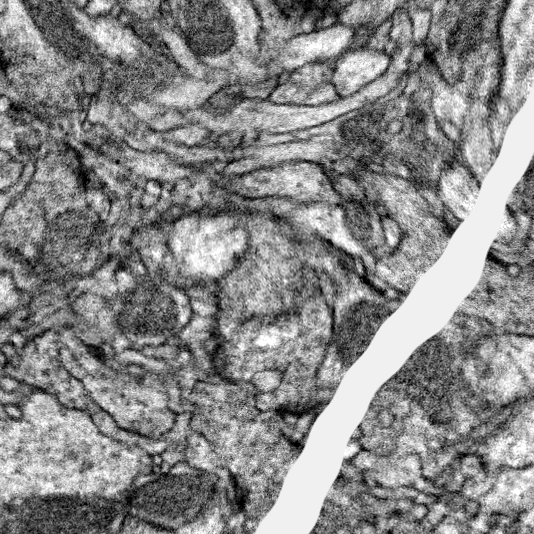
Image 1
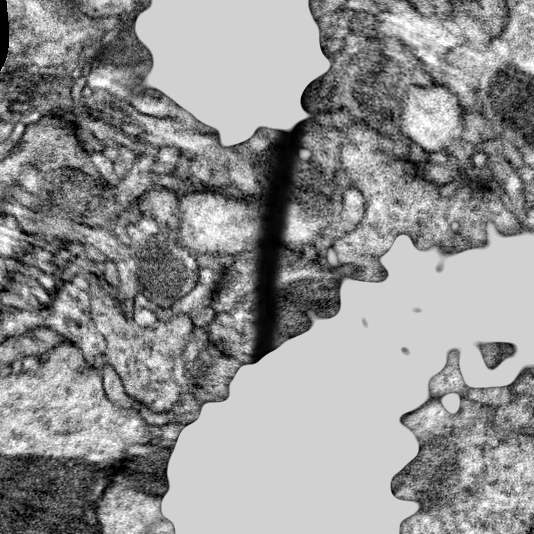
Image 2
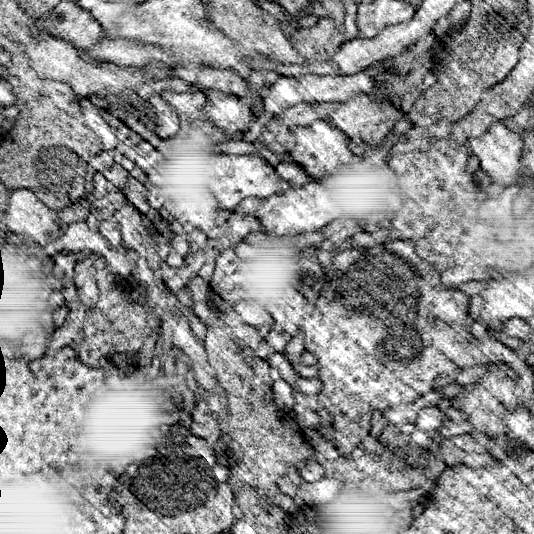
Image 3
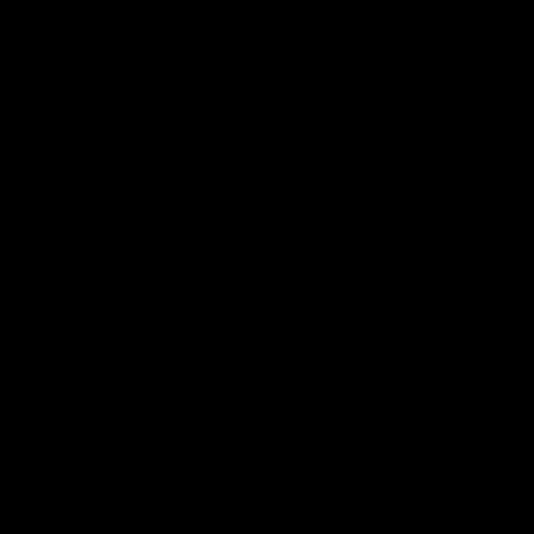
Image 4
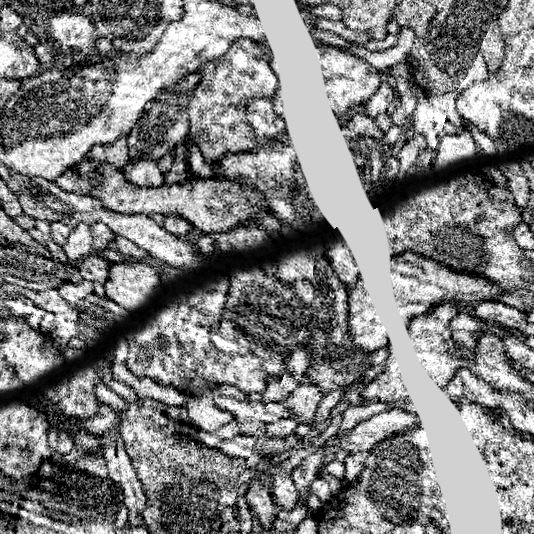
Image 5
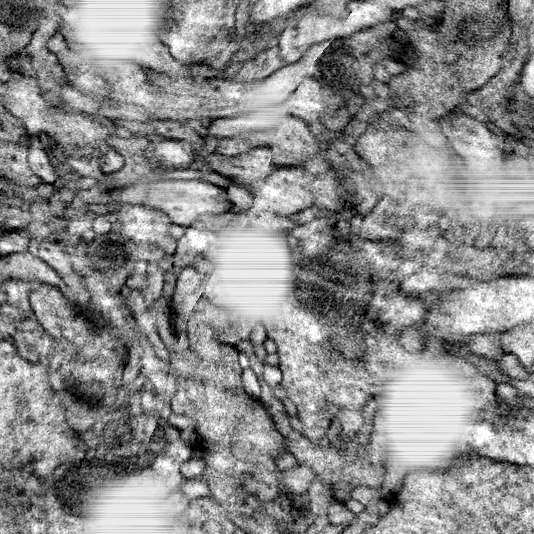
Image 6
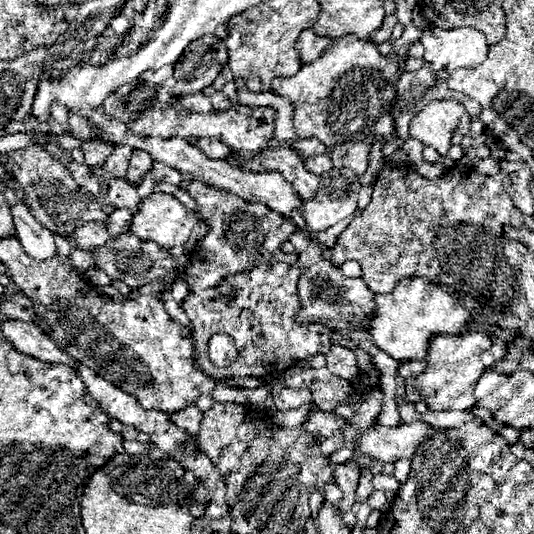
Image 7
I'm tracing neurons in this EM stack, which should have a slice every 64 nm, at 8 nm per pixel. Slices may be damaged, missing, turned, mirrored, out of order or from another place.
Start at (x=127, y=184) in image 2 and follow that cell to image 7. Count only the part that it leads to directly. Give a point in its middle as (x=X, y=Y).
(x=119, y=160)

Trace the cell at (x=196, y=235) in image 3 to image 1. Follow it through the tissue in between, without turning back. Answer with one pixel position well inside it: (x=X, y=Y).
(x=148, y=313)

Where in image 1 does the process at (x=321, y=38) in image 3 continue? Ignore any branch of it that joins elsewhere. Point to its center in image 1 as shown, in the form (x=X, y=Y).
(x=323, y=94)

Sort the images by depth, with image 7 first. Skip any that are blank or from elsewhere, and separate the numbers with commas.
7, 5, 2, 1, 6, 3

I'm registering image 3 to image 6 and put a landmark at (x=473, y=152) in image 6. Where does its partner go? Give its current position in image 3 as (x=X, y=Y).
(x=490, y=151)

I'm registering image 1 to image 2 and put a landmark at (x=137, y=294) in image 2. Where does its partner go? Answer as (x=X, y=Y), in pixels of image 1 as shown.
(x=118, y=337)

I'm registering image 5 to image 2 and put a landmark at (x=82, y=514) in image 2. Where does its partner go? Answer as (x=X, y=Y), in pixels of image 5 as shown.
(x=3, y=529)

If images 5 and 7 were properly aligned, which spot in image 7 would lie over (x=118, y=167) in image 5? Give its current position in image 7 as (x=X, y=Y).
(x=162, y=91)

